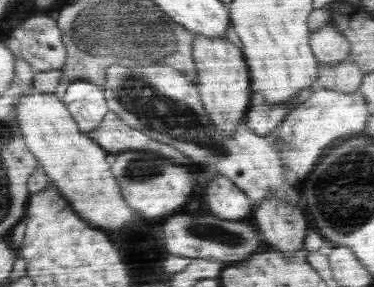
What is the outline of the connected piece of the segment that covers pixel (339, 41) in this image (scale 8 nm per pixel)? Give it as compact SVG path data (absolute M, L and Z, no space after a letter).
M332 23L310 33L310 46L313 55L327 67L348 58L351 49L350 42Z

